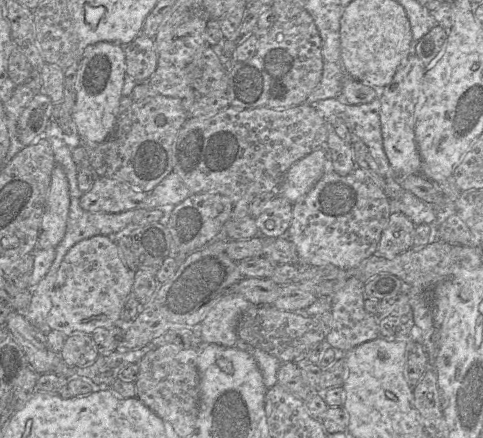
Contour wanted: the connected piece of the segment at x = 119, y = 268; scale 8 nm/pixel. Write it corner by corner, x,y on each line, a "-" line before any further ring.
96,235
79,241
67,251
57,271
45,330
57,330
68,337
126,324
120,315
133,291
134,273
124,264
114,239

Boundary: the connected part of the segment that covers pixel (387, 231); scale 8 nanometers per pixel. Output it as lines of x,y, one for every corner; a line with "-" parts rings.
392,212
384,228
375,254
392,258
413,248
416,225
404,214

